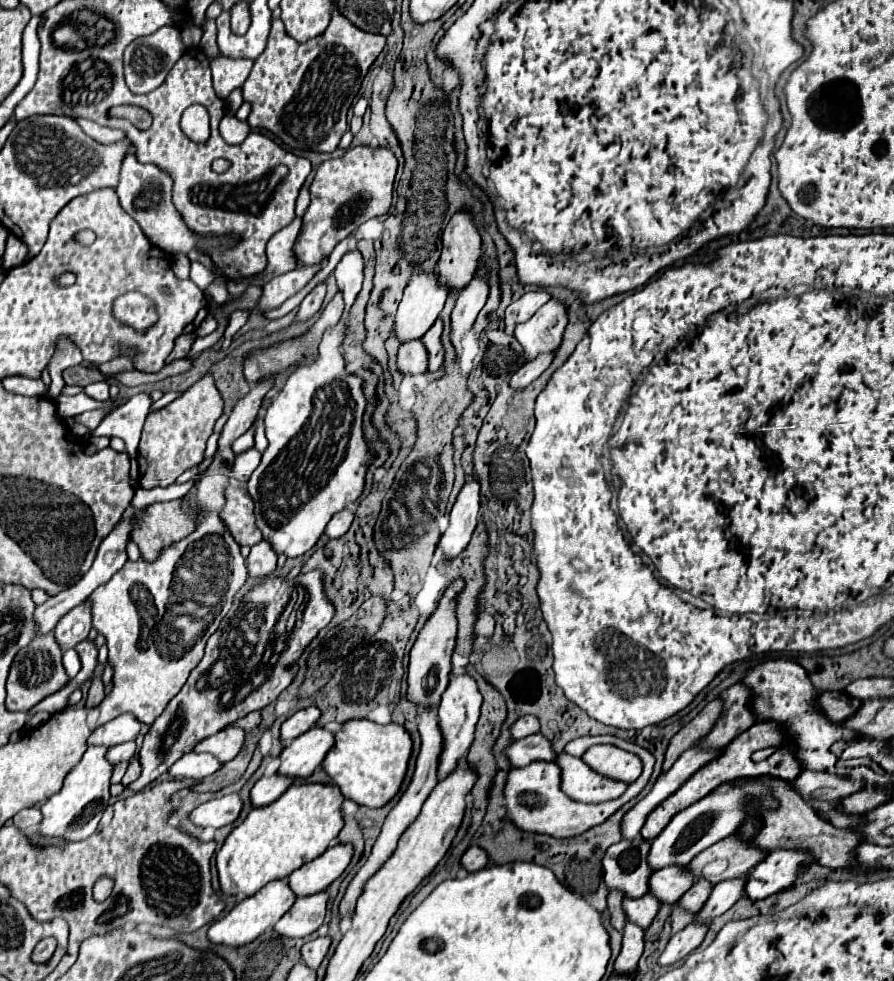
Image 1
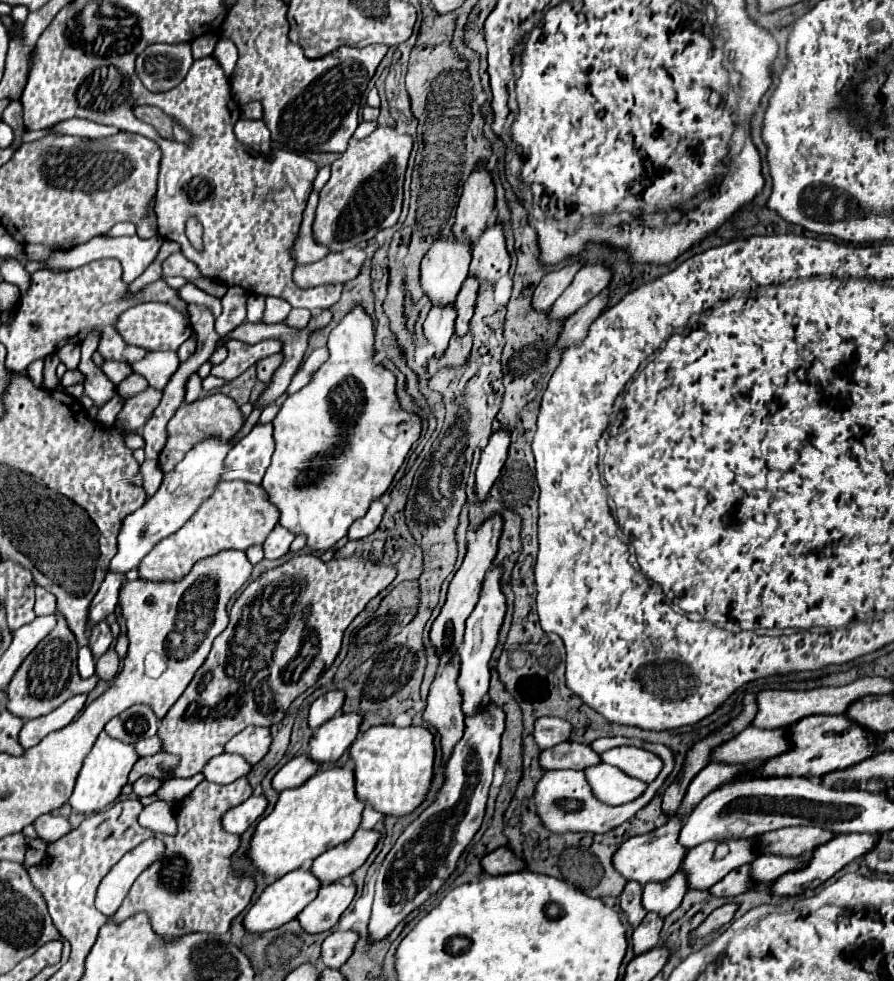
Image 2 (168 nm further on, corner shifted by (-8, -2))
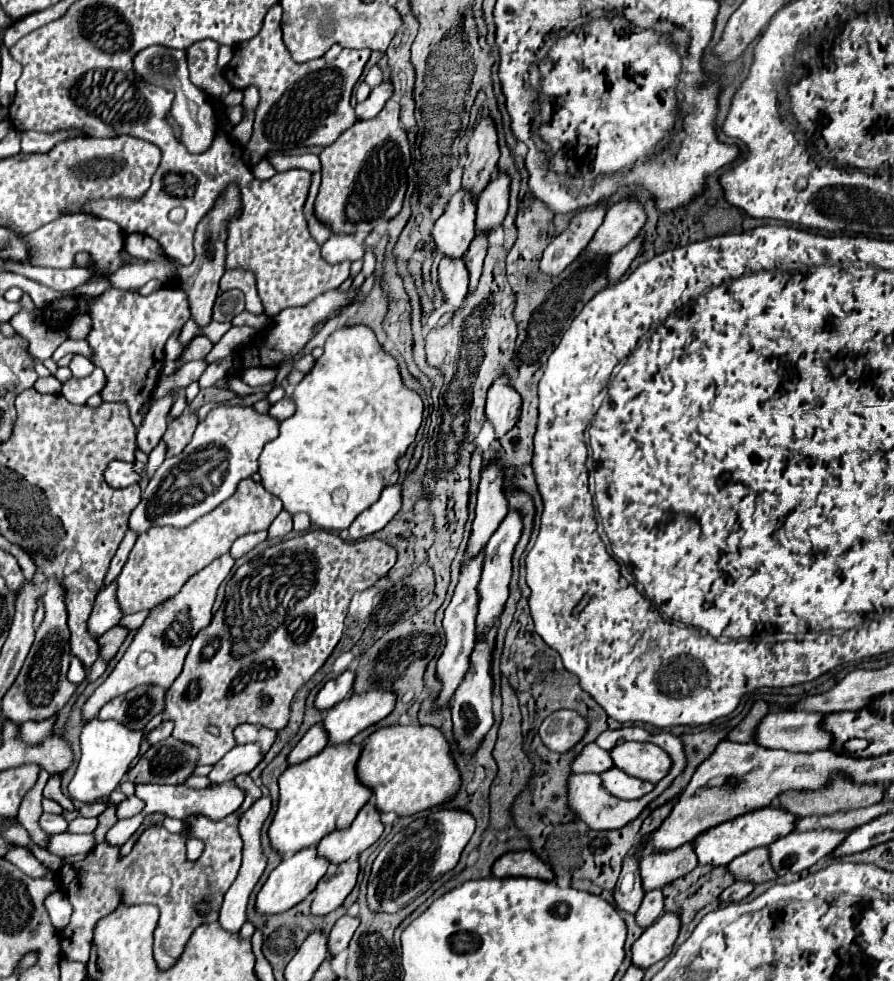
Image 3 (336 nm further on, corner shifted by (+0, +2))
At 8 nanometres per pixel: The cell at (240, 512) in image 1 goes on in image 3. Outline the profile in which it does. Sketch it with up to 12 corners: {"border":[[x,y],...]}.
{"border":[[260,482],[186,528],[138,536],[118,576],[124,614],[152,610],[282,500]]}

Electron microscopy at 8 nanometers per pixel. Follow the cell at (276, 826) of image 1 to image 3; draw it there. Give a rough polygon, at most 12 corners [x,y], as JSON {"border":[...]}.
{"border":[[328,744],[280,776],[272,846],[298,852],[370,800],[362,744]]}

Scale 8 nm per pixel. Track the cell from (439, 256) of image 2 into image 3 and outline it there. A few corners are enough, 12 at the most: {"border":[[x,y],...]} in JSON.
{"border":[[458,190],[432,238],[450,258],[468,250],[476,220],[470,192]]}

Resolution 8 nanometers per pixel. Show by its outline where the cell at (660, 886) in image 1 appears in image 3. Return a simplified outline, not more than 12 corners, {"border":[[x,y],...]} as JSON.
{"border":[[766,806],[696,838],[700,864],[736,856],[794,832],[798,816]]}

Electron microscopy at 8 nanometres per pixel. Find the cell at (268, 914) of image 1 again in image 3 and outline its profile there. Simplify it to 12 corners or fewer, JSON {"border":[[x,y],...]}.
{"border":[[314,848],[284,858],[256,898],[280,914],[316,888],[330,862]]}

